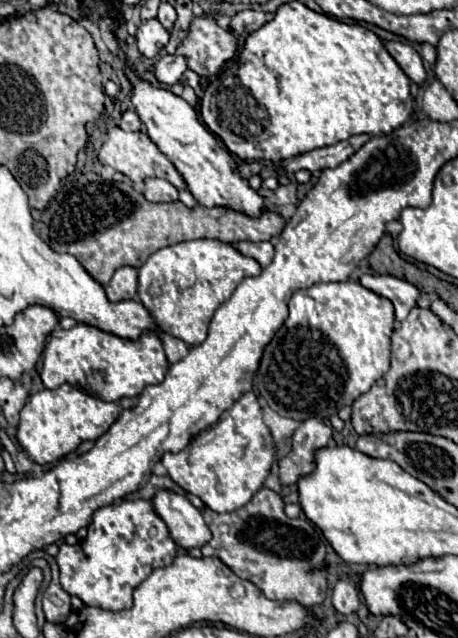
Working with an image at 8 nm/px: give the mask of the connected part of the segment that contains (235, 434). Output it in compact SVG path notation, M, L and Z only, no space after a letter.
M246 392L240 400L236 400L214 426L196 434L184 450L176 454L166 452L162 456L168 476L184 492L200 496L202 502L214 512L232 512L244 506L254 492L262 488L272 460L272 434L262 420L262 410L254 392Z

